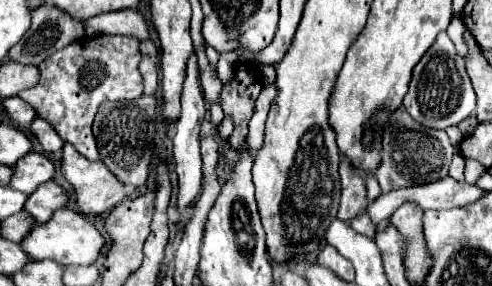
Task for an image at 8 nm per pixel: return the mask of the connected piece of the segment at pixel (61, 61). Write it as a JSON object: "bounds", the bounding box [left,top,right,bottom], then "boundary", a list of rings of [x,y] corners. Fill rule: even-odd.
{"bounds":[19,36,143,160],"boundary":[[[129,36],[83,38],[83,40],[69,44],[67,48],[59,50],[57,54],[49,56],[45,62],[41,62],[39,64],[41,78],[39,78],[37,86],[33,86],[31,90],[23,90],[19,94],[19,98],[25,100],[29,106],[33,106],[37,116],[45,118],[57,130],[57,134],[61,134],[61,140],[73,144],[79,154],[87,156],[89,160],[99,160],[97,144],[91,134],[91,124],[93,124],[95,112],[97,112],[99,104],[103,104],[105,100],[133,100],[143,94],[141,74],[137,70],[139,58],[141,58],[139,56],[139,40],[135,40],[135,38],[129,38]]]}

